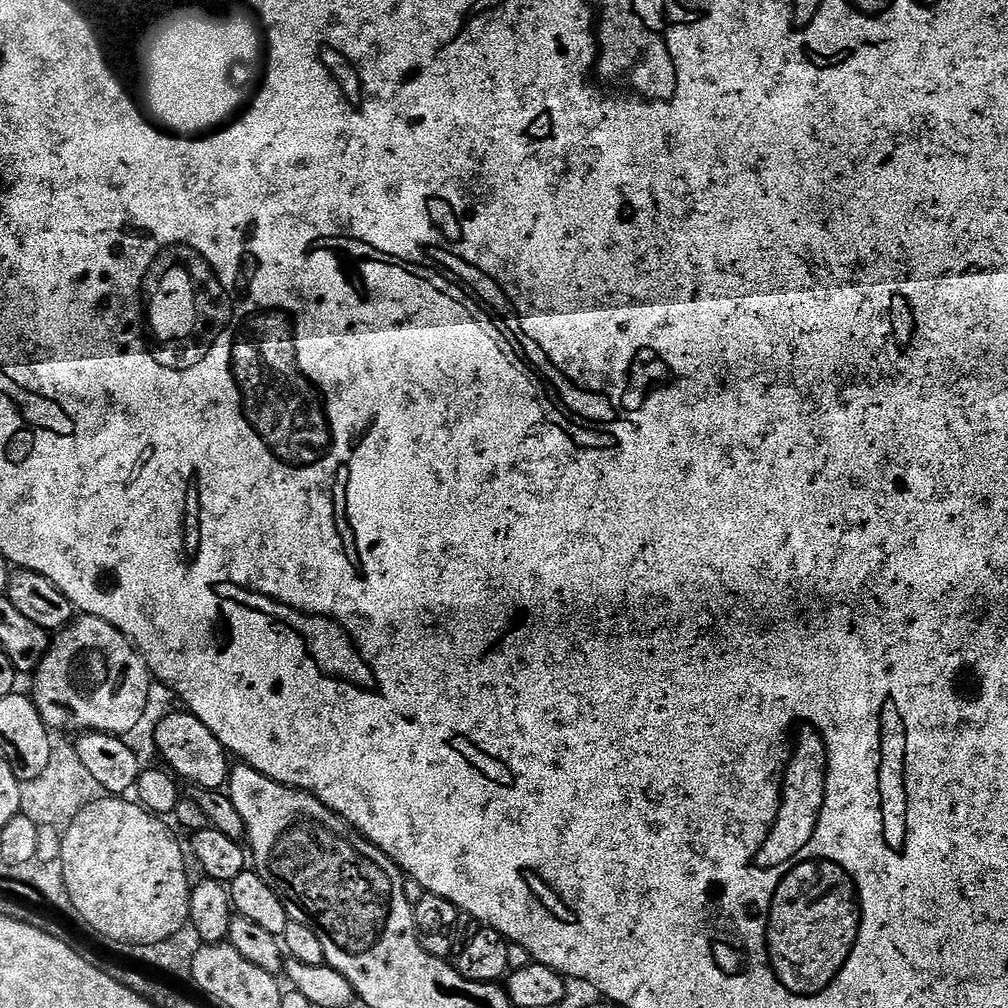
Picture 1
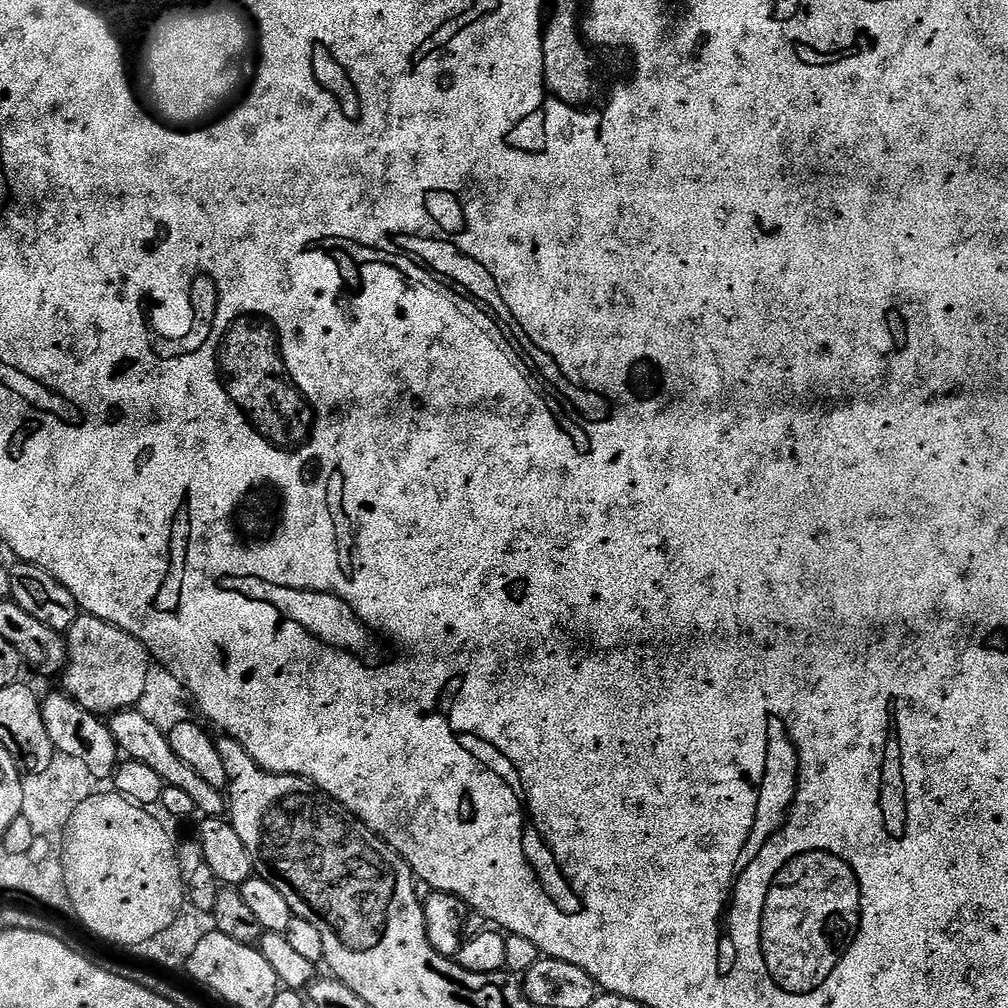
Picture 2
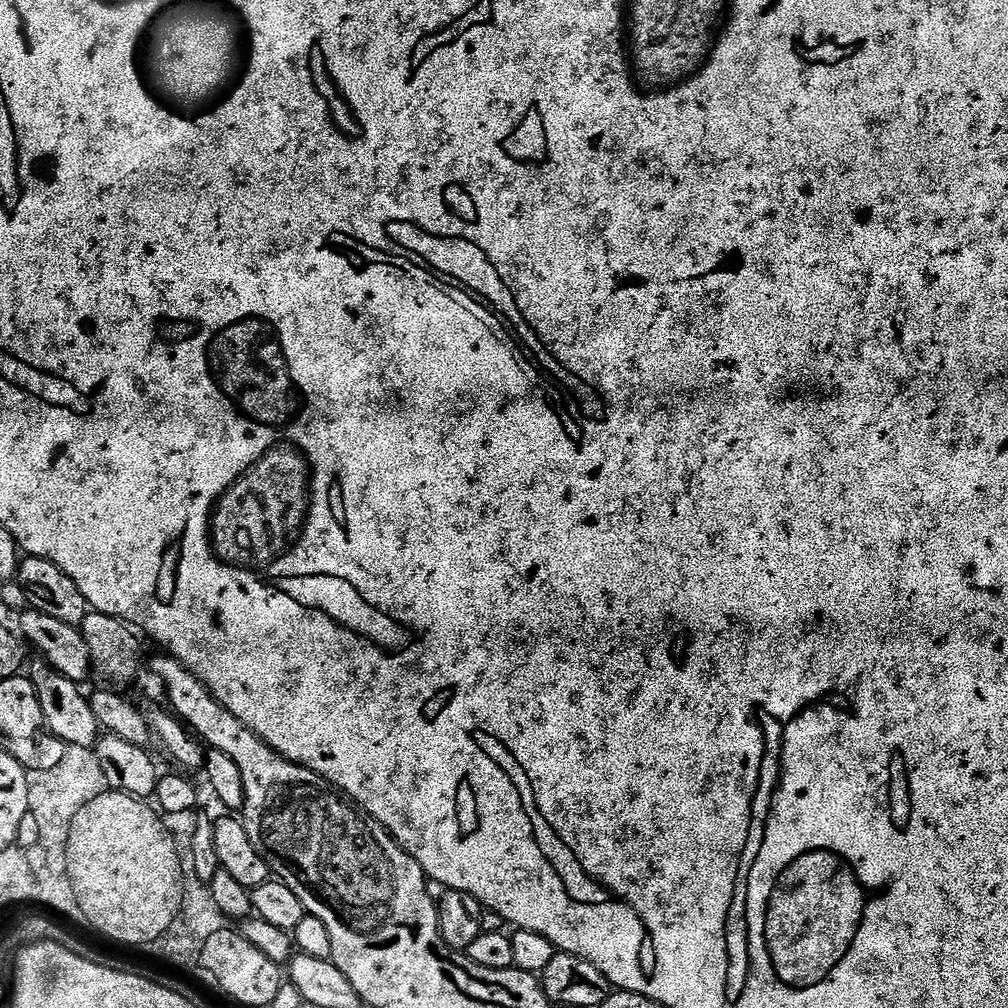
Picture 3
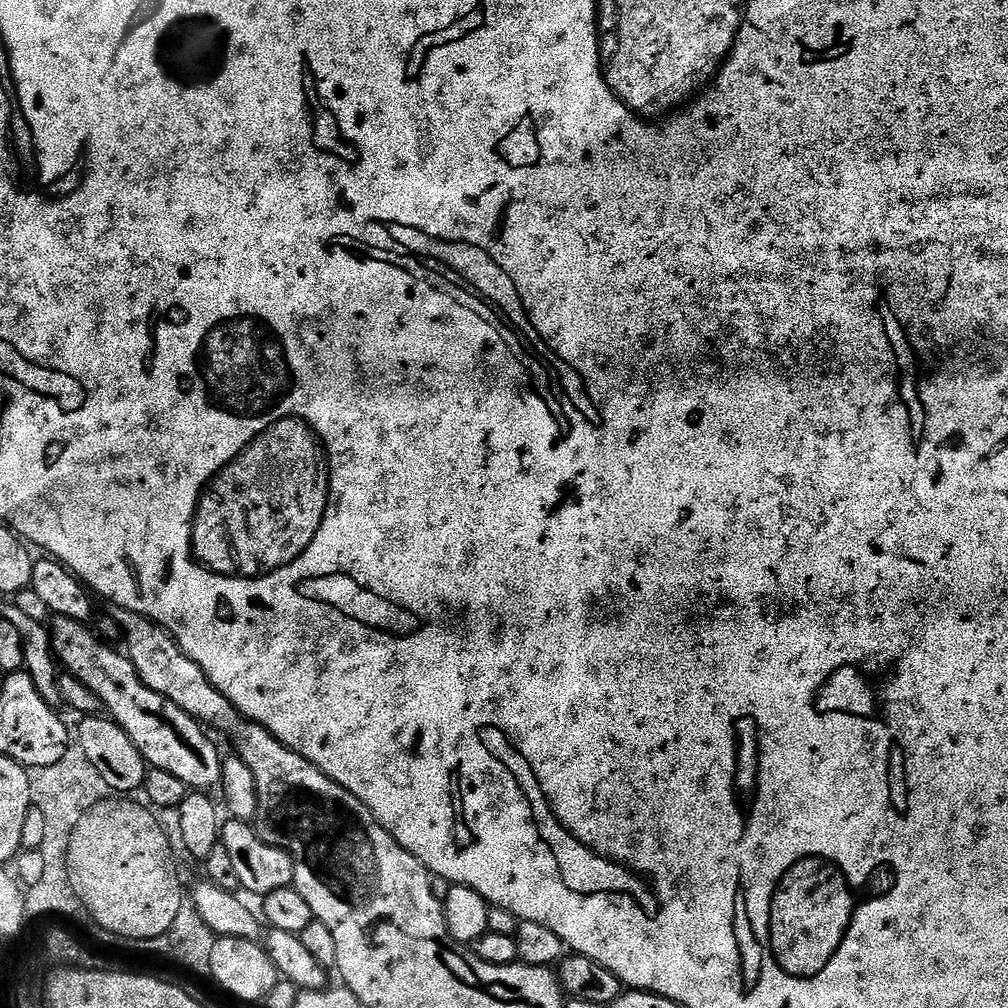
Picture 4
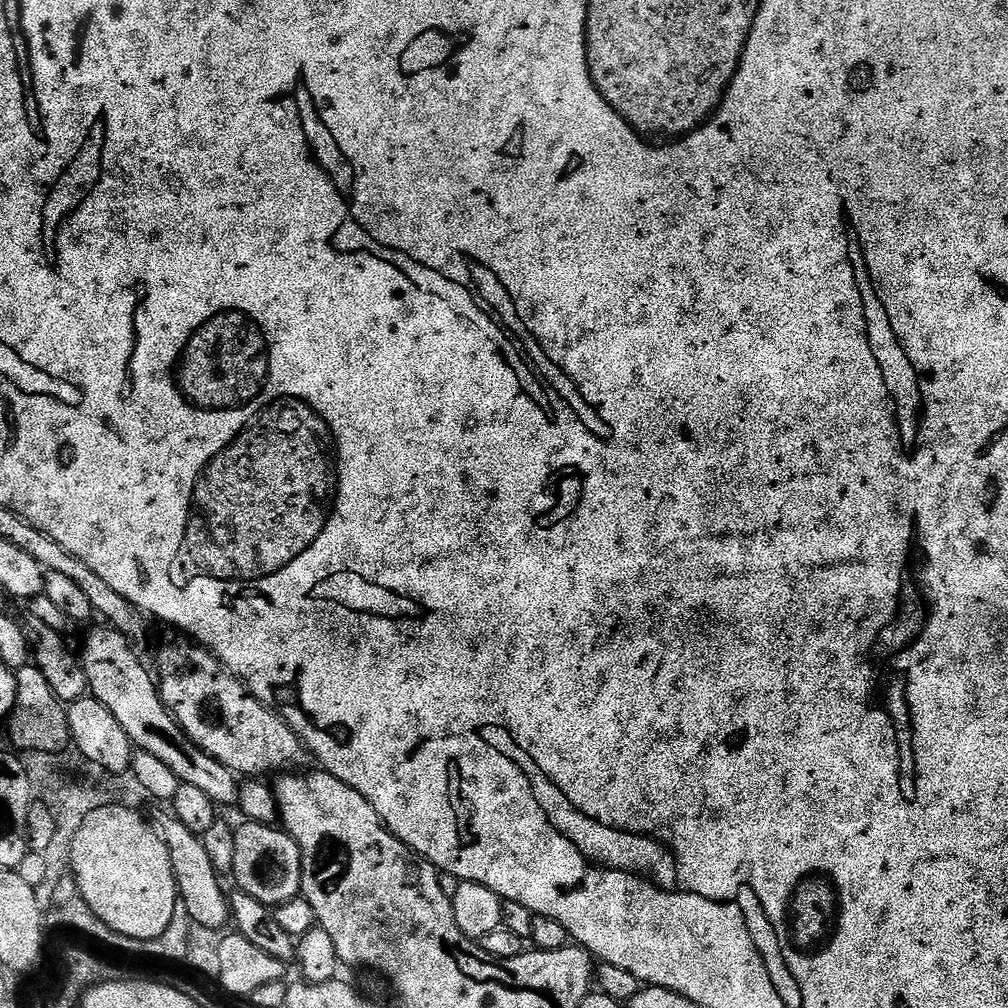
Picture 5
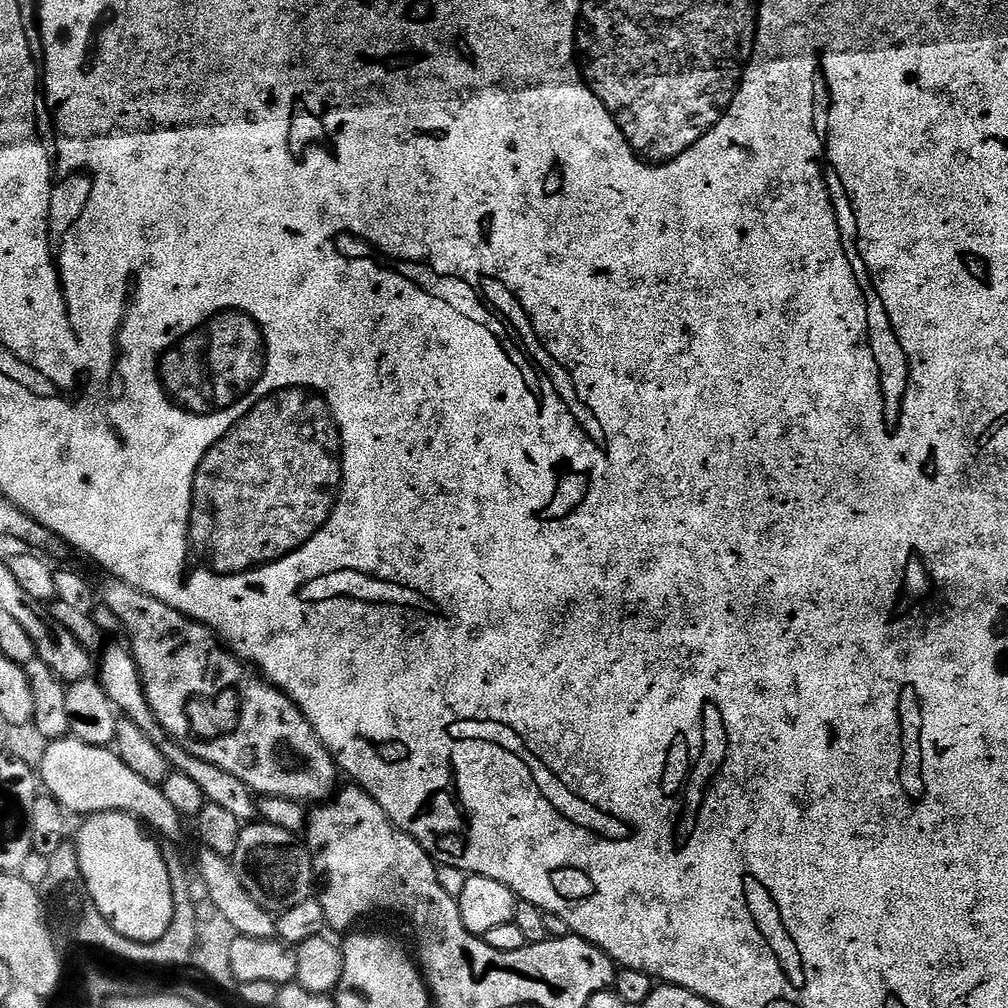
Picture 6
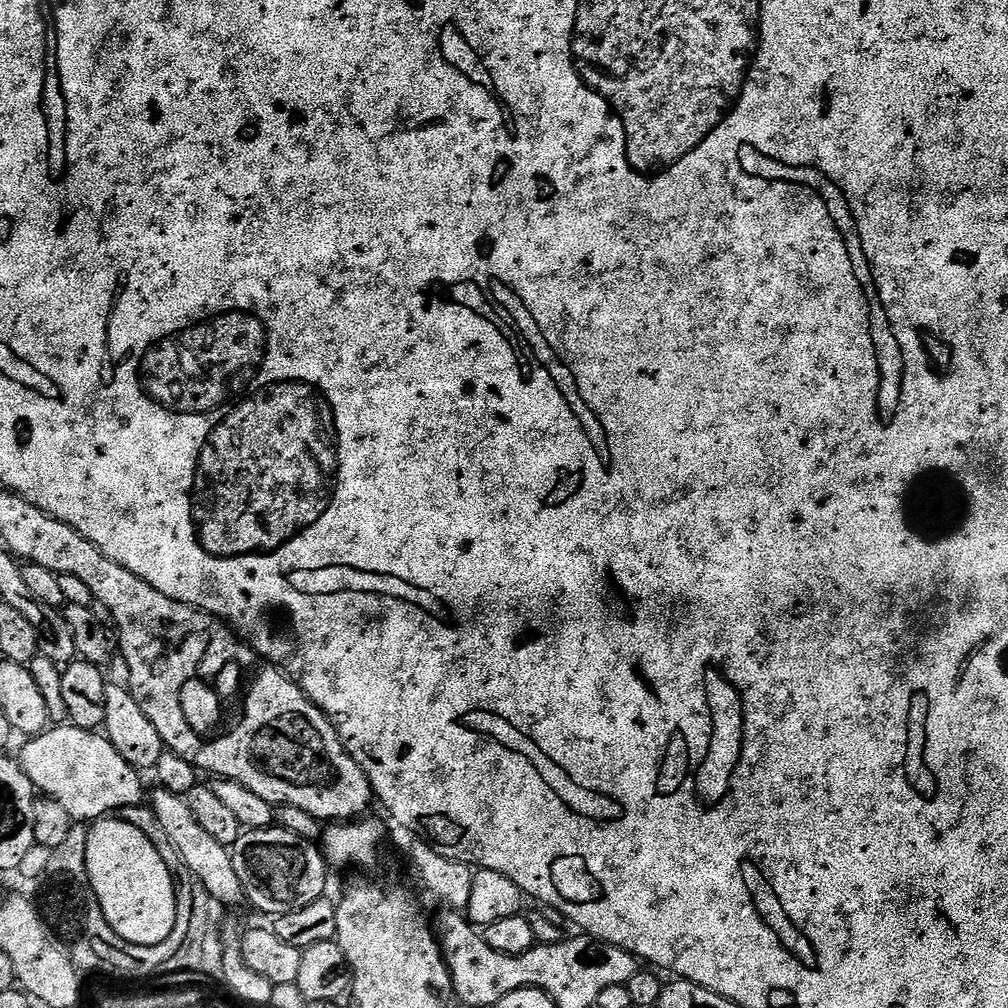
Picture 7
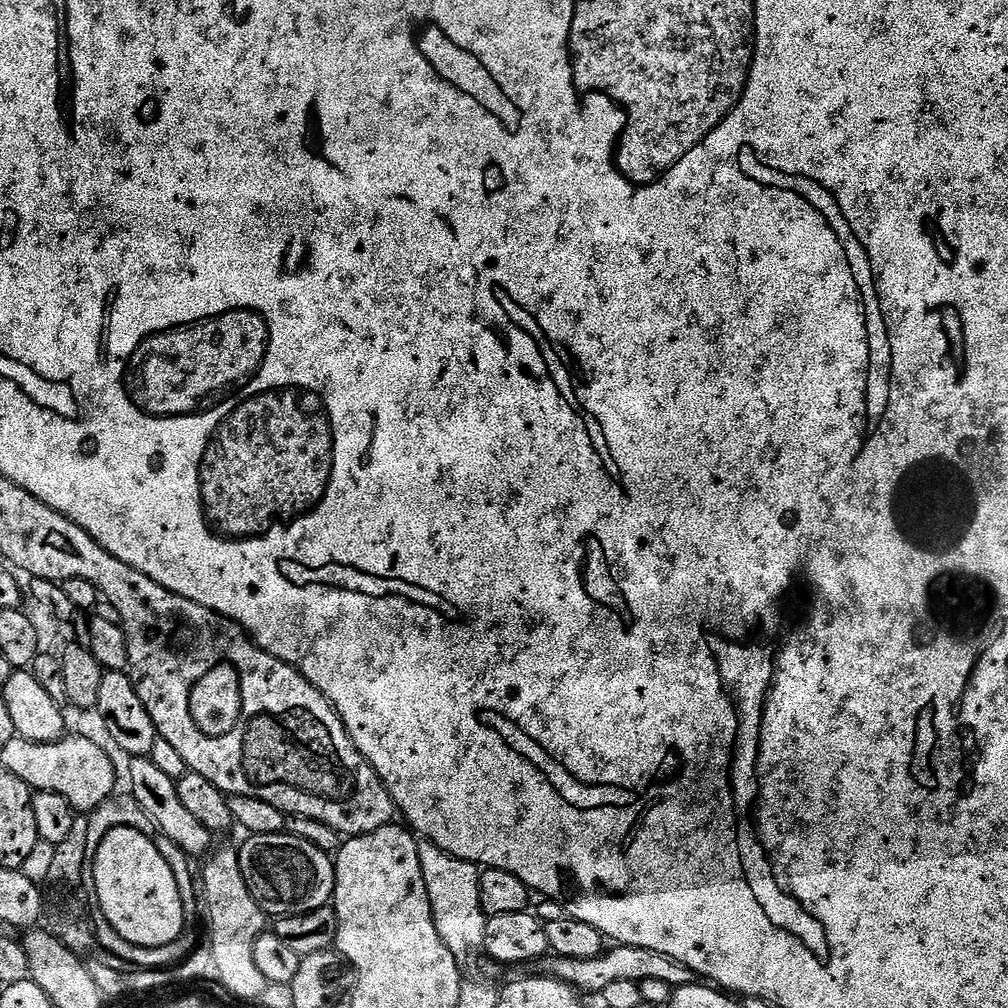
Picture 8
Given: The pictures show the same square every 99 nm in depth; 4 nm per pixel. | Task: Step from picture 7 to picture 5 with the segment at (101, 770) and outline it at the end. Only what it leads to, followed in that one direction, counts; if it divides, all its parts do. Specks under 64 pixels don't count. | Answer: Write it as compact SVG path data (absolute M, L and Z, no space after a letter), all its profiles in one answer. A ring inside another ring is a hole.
M167 814L158 823L164 844L170 850L172 868L175 871L175 880L178 898L184 901L193 925L205 931L221 931L231 921L231 903L227 893L223 892L218 879L216 867L210 862L204 841L201 837L190 832L175 816Z

